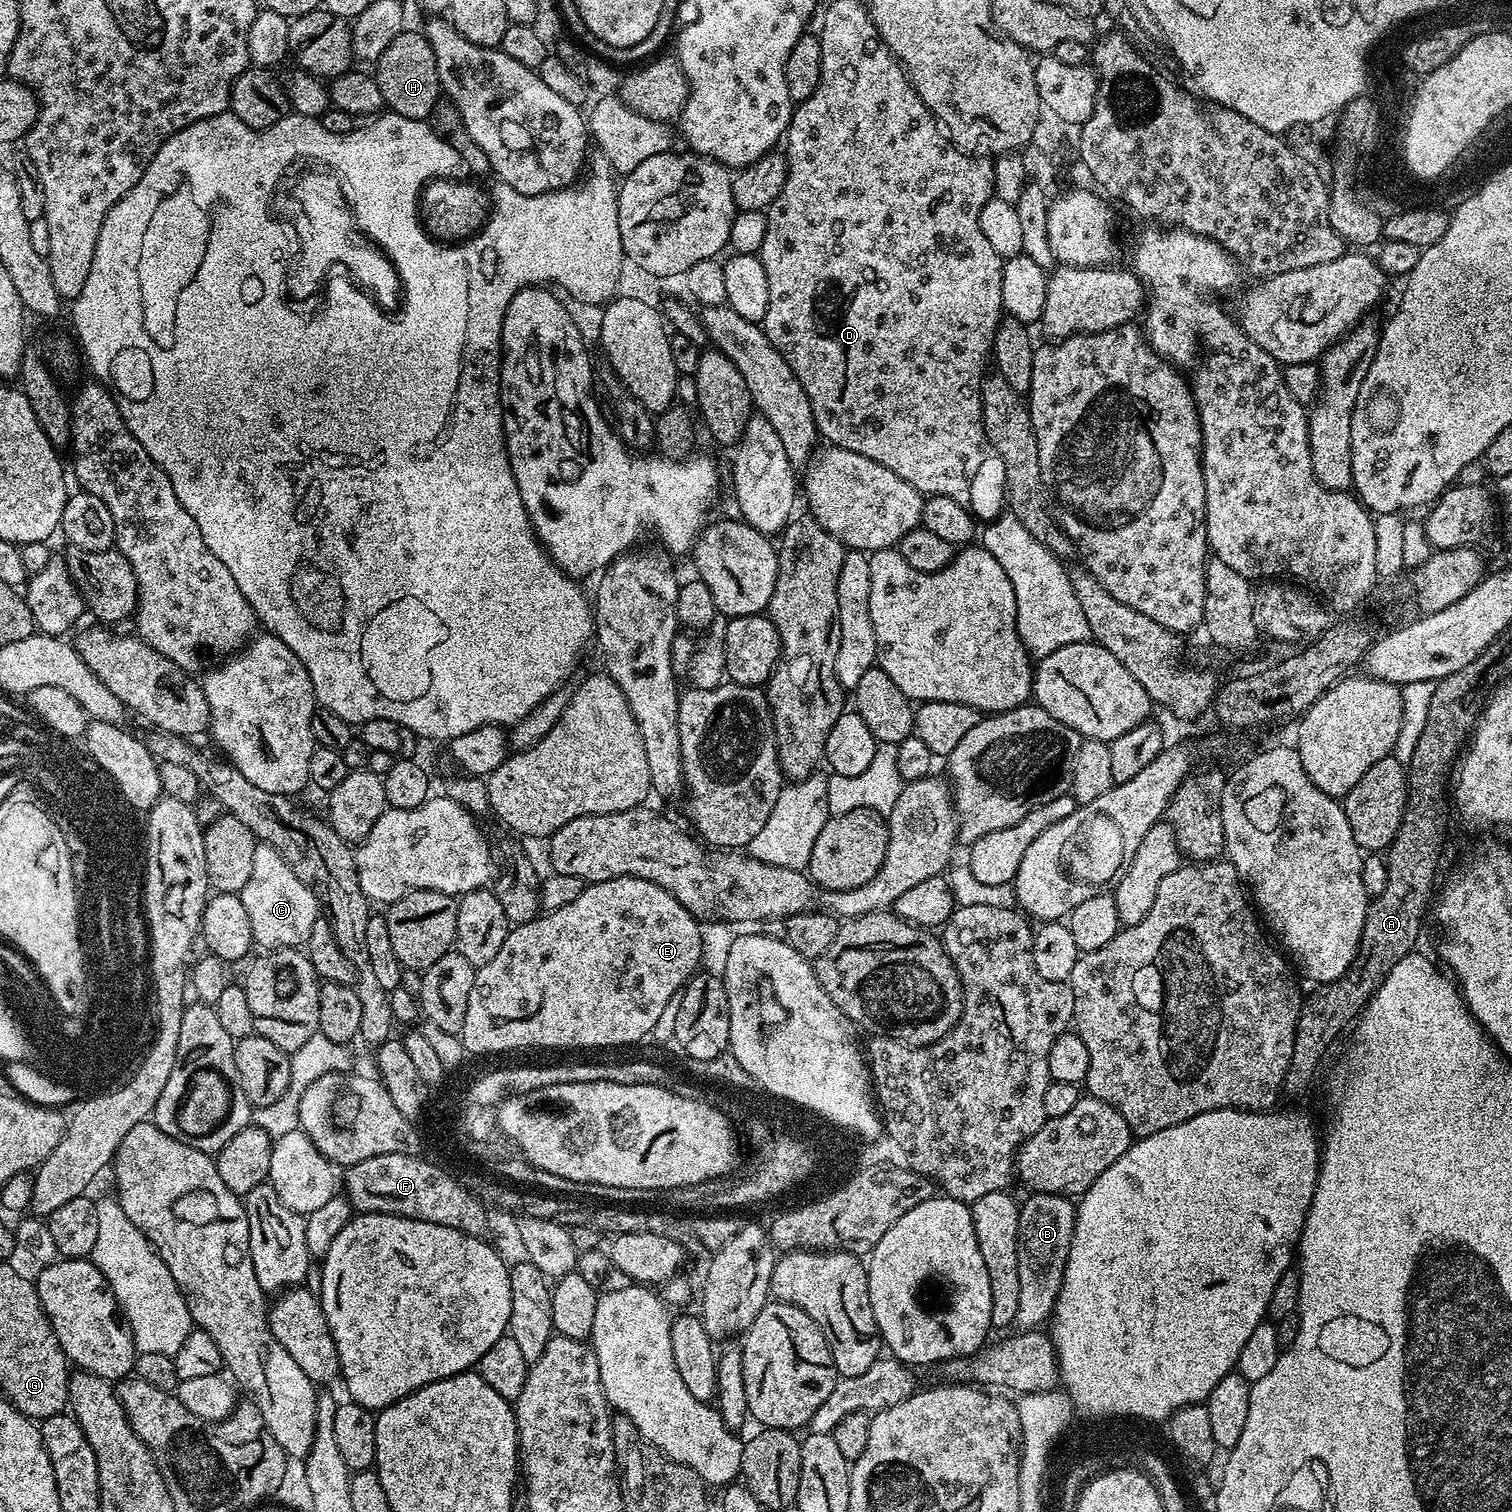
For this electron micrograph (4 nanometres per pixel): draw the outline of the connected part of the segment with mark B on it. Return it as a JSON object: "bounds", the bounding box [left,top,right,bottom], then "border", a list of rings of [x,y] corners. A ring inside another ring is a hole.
{"bounds":[1015,1191,1076,1330],"border":[[[1033,1191],[1028,1201],[1020,1204],[1018,1218],[1018,1314],[1015,1327],[1020,1330],[1036,1330],[1049,1319],[1056,1308],[1056,1299],[1062,1286],[1066,1258],[1074,1234],[1076,1204],[1067,1195]]]}

